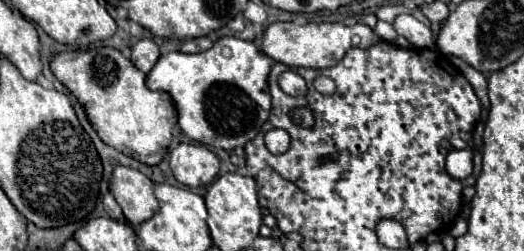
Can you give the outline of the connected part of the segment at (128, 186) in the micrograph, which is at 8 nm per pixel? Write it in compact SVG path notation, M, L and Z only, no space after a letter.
M115 167L109 191L131 225L139 225L159 211L159 203L153 195L153 181L137 169Z

